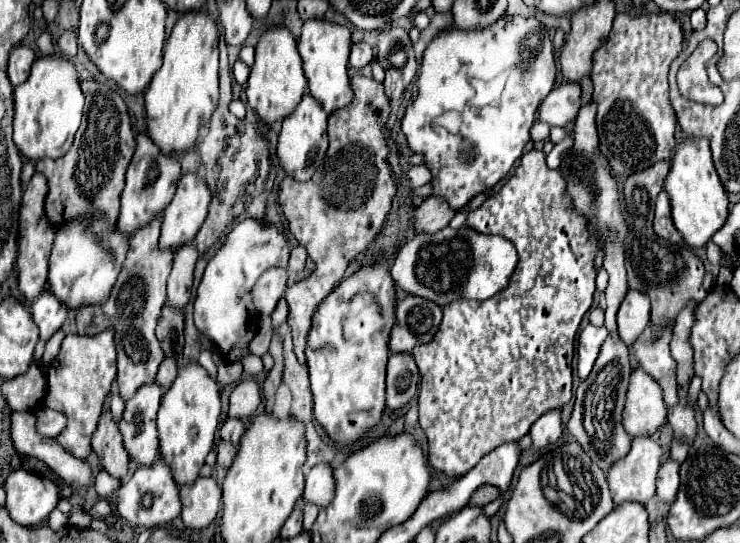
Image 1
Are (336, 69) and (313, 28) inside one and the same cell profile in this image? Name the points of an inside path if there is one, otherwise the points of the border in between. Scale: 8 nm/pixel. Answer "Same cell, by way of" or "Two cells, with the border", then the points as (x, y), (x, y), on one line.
Same cell, by way of (316, 44)

